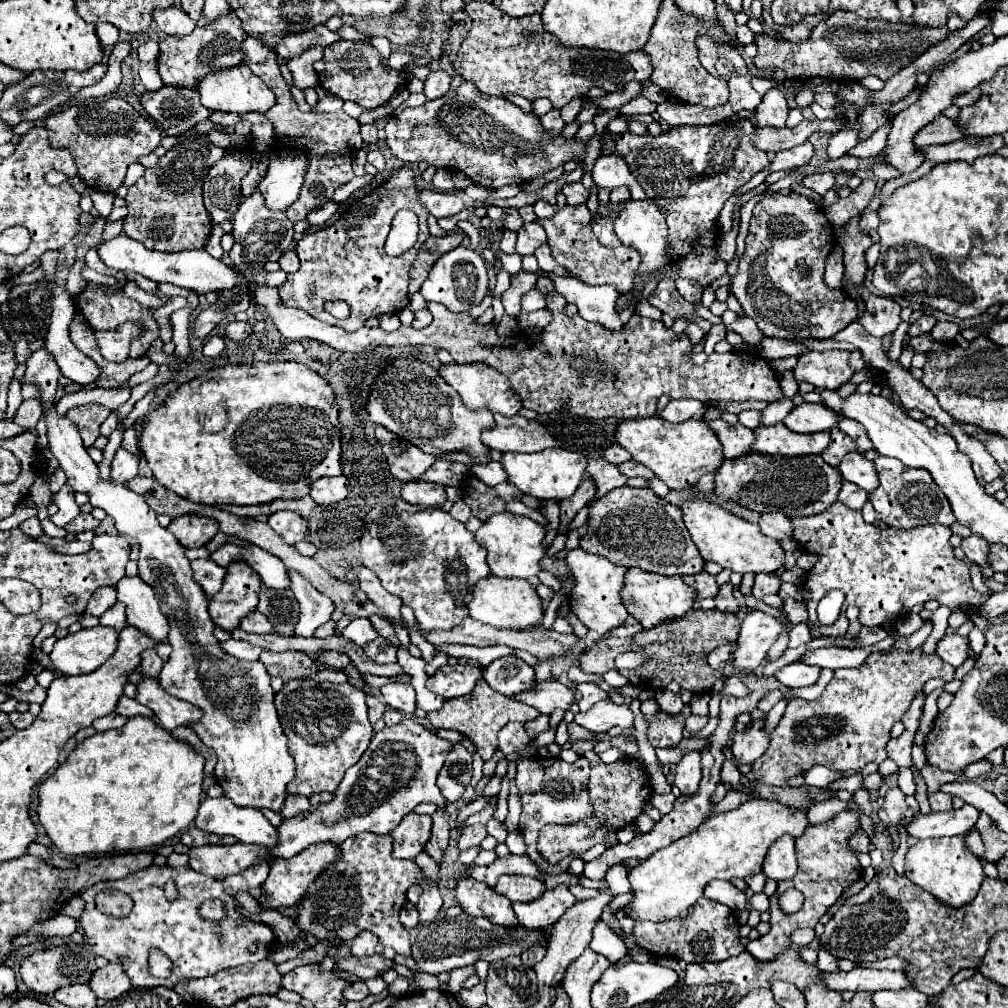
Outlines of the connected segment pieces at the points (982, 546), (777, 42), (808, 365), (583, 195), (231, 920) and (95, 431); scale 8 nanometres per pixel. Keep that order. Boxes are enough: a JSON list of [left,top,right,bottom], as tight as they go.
[[961,534,993,578],[753,10,947,82],[793,352,853,390],[563,182,589,206],[79,862,275,988],[67,406,111,448]]

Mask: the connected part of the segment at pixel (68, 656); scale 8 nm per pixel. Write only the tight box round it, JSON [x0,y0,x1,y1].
[49,628,119,676]

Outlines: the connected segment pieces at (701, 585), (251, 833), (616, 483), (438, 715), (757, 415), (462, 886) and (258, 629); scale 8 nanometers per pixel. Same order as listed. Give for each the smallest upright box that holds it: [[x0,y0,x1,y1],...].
[[683,572,719,600],[195,796,277,846],[587,458,627,500],[427,678,539,762],[738,410,761,430],[455,874,519,928],[239,610,273,634]]

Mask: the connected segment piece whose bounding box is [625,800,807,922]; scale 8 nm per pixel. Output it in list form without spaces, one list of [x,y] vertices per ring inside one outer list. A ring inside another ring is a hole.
[[[749,800],[731,812],[709,818],[695,832],[657,850],[651,858],[629,870],[627,878],[631,882],[633,902],[625,906],[625,916],[651,922],[685,918],[687,910],[703,896],[709,880],[747,878],[749,874],[761,872],[765,850],[769,850],[773,840],[781,834],[801,836],[805,826],[805,812],[769,800]]]

